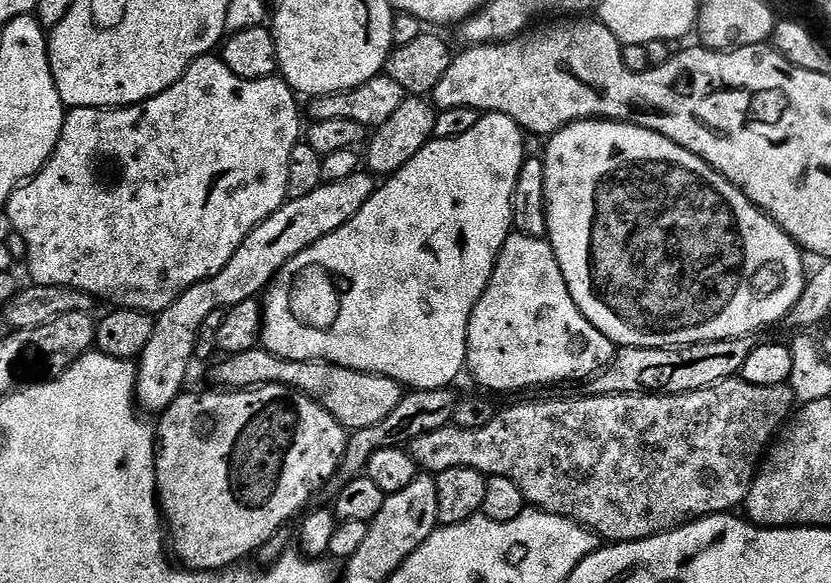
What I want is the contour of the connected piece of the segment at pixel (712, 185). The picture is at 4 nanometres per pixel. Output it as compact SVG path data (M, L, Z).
M580 120L577 124L571 124L562 129L561 132L555 132L547 141L548 153L543 153L542 159L544 169L546 170L546 206L548 207L548 235L547 239L552 245L554 254L558 258L558 266L562 270L562 274L566 278L566 286L570 290L570 294L574 298L574 302L578 306L578 310L582 310L582 314L591 322L597 330L602 334L606 334L606 338L620 348L679 348L686 344L701 344L702 342L714 342L715 340L729 340L730 338L738 338L739 336L751 337L752 332L756 332L759 328L768 328L771 324L787 321L788 316L792 312L792 308L798 302L798 298L802 298L802 290L806 279L806 271L804 272L805 253L799 244L793 242L784 231L761 208L753 206L746 194L739 192L730 181L722 174L718 174L704 160L699 160L694 154L690 154L690 150L686 150L682 146L678 146L670 138L666 138L662 134L658 134L654 130L646 130L637 124L624 124L620 120Z

